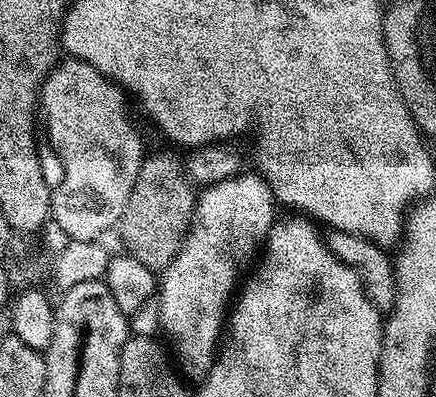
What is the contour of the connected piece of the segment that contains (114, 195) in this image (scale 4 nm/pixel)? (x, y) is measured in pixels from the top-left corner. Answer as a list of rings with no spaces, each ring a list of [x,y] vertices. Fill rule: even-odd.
[[[64,59],[48,73],[44,86],[40,89],[42,125],[48,128],[48,141],[64,168],[60,177],[60,186],[52,189],[51,220],[65,233],[64,237],[76,240],[95,241],[107,228],[117,226],[141,163],[146,156],[144,145],[128,118],[128,109],[124,106],[126,94],[109,77],[104,77],[90,63],[75,59]]]

